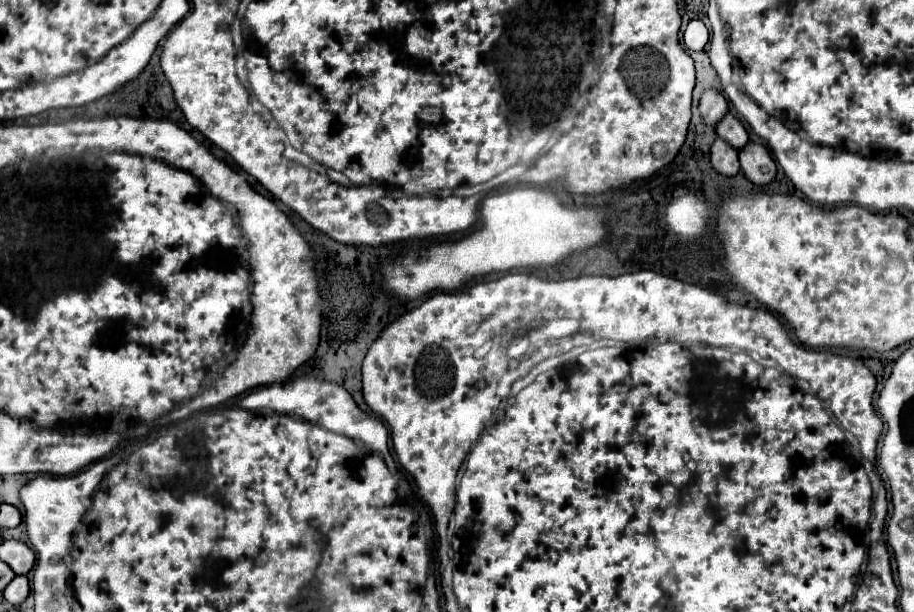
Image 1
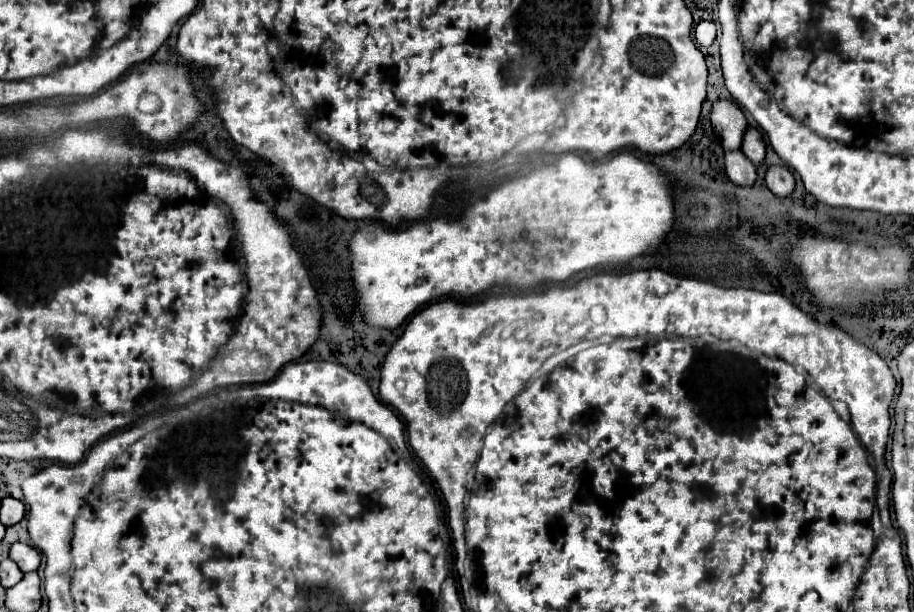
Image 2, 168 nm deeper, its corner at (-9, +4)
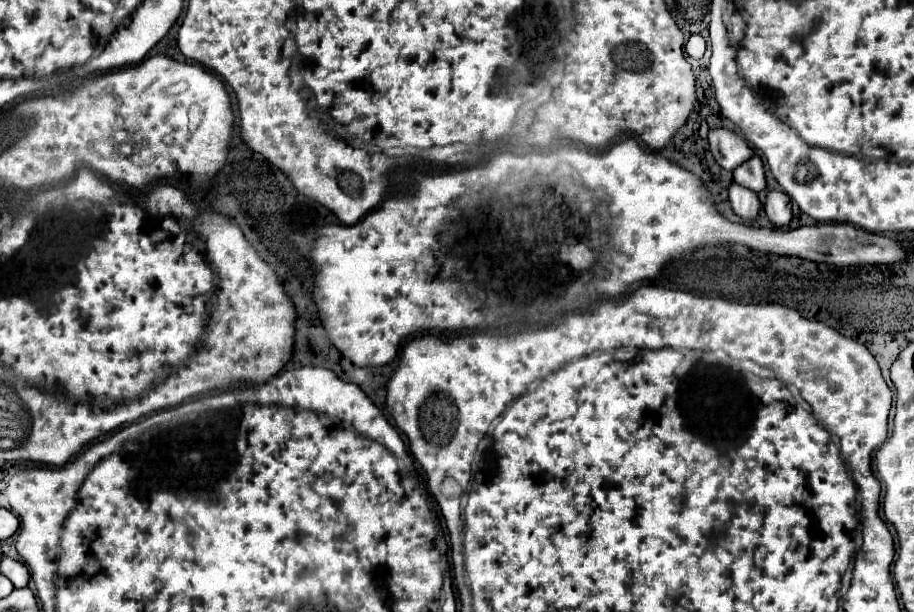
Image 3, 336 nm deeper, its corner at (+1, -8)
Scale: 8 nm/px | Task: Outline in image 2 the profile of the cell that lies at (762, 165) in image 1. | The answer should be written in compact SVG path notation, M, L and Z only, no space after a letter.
M770 165L764 181L766 181L768 189L778 197L786 197L794 191L794 177L792 177L790 169L784 165Z

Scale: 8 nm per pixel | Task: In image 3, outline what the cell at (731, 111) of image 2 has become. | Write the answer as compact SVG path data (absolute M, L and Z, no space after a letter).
M720 127L712 129L708 135L708 141L710 141L710 151L714 159L718 161L718 165L722 165L728 171L734 171L754 155L750 145L734 131L728 131L728 129L720 129Z

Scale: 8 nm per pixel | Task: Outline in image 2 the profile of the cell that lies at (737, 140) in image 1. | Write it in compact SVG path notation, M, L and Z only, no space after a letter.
M748 127L744 137L742 137L742 153L754 163L762 163L764 161L764 153L766 153L766 143L764 143L764 137L758 129L754 127Z

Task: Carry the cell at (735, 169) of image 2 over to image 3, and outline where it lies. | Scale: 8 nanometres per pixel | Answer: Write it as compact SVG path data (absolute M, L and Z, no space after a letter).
M736 183L730 185L730 203L732 203L734 213L742 219L756 219L760 213L758 195Z

